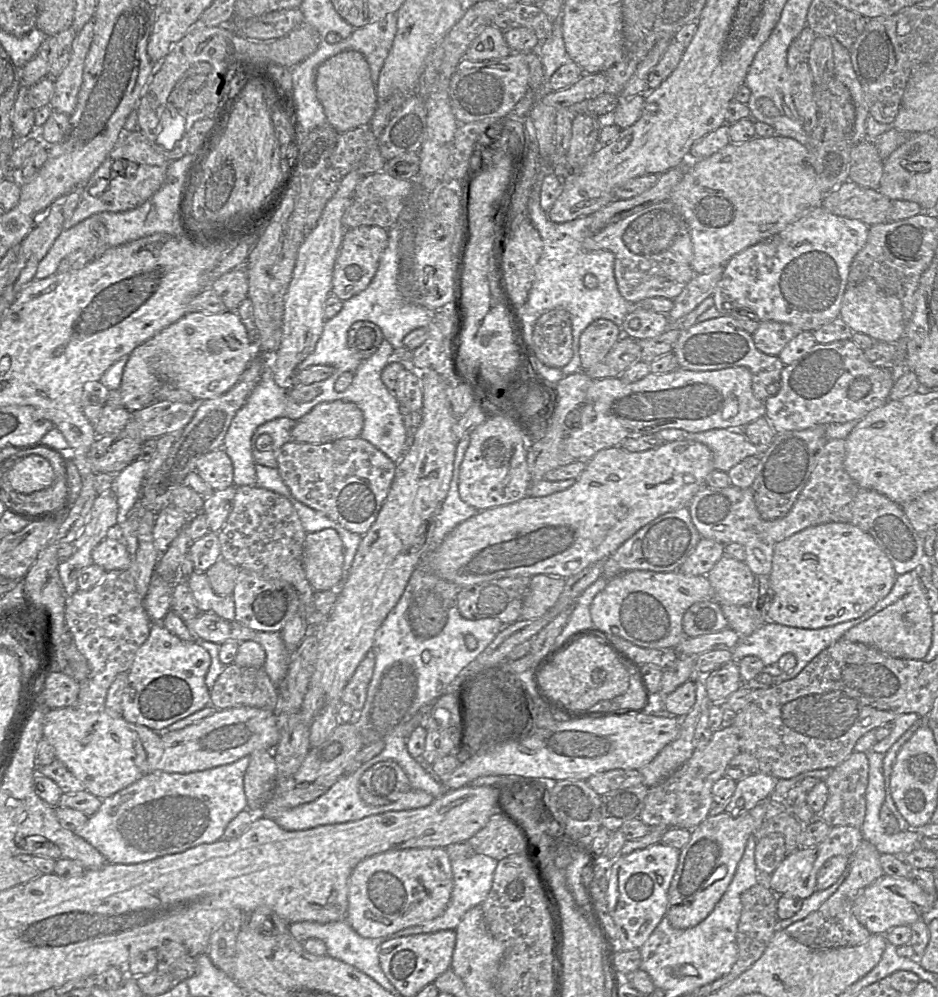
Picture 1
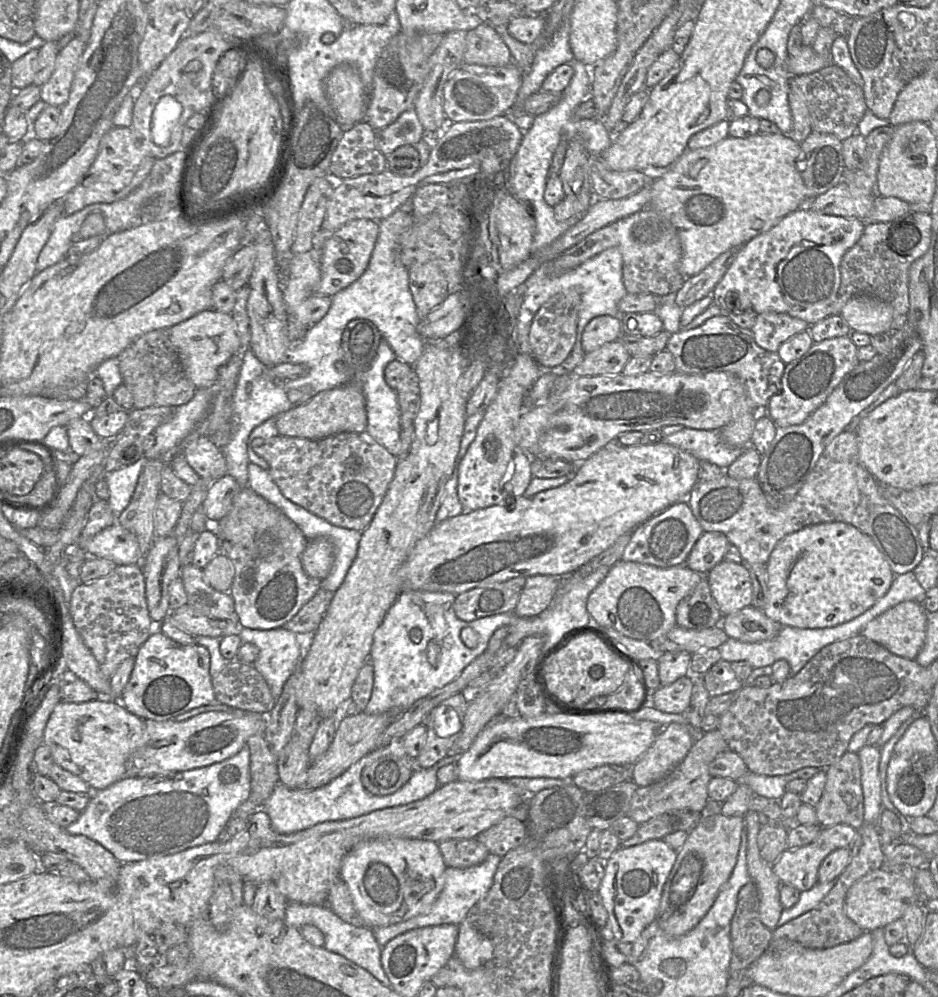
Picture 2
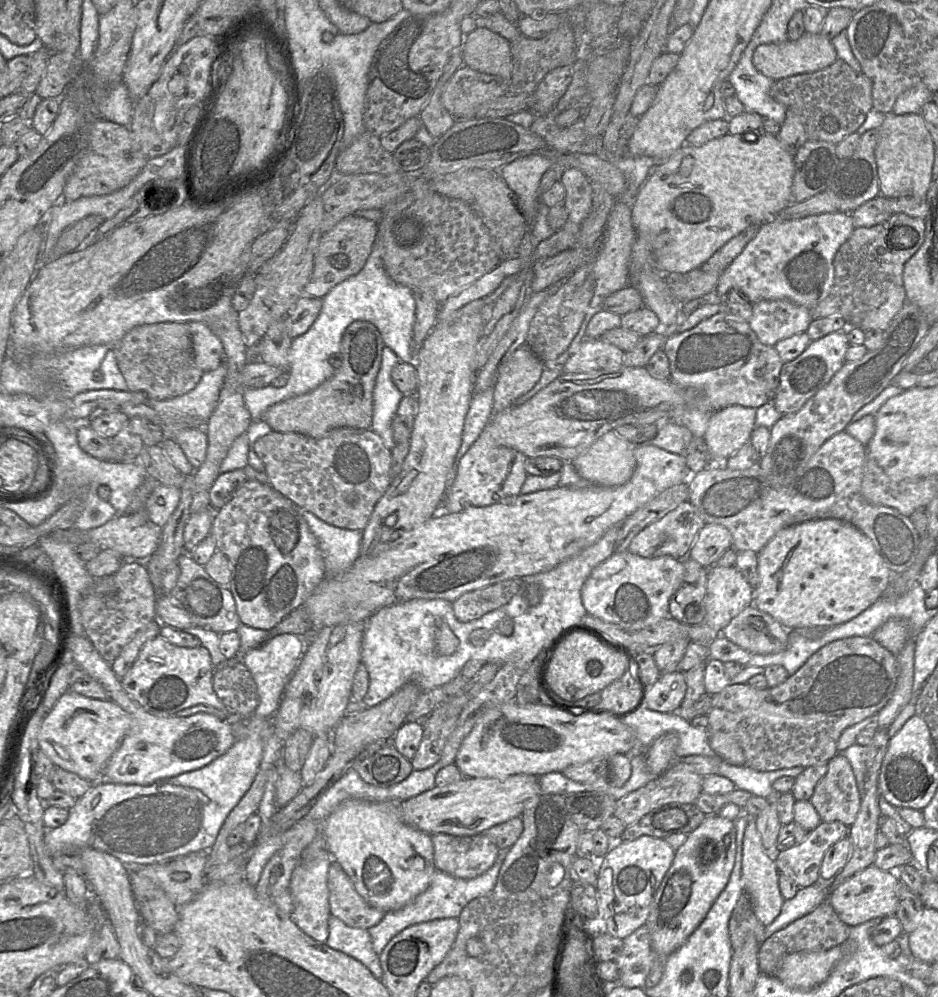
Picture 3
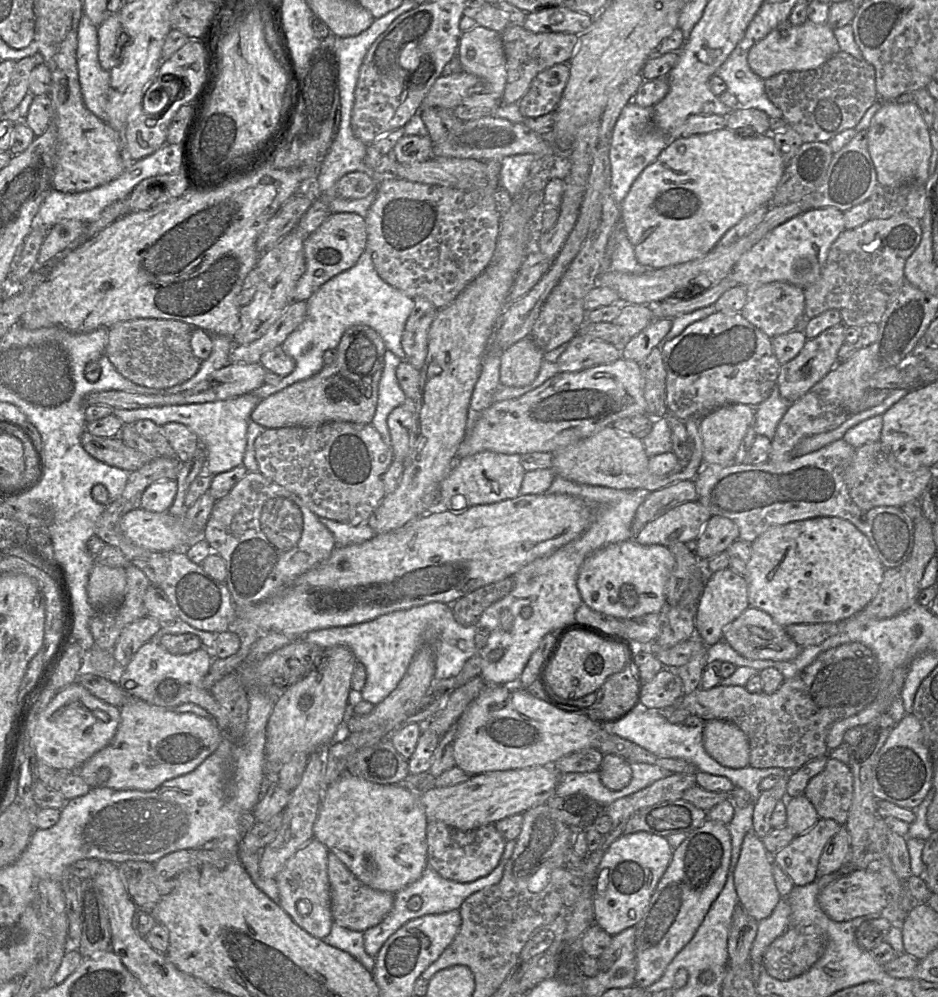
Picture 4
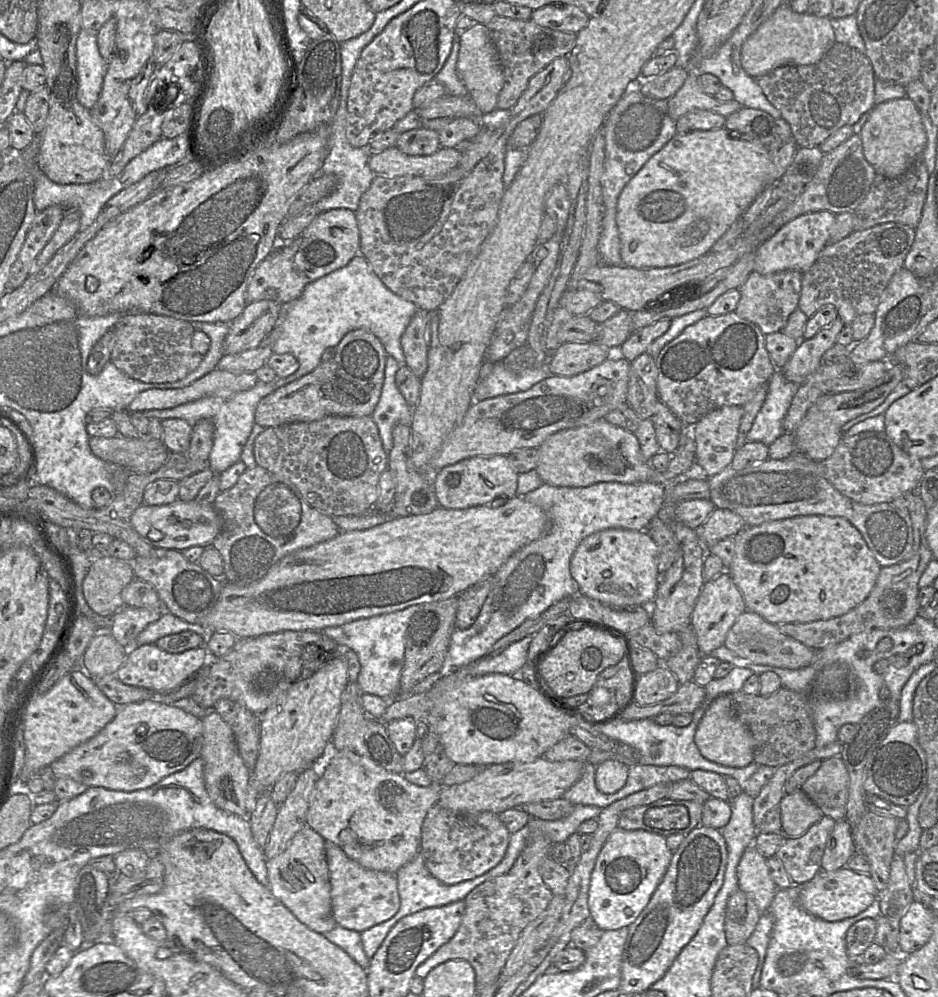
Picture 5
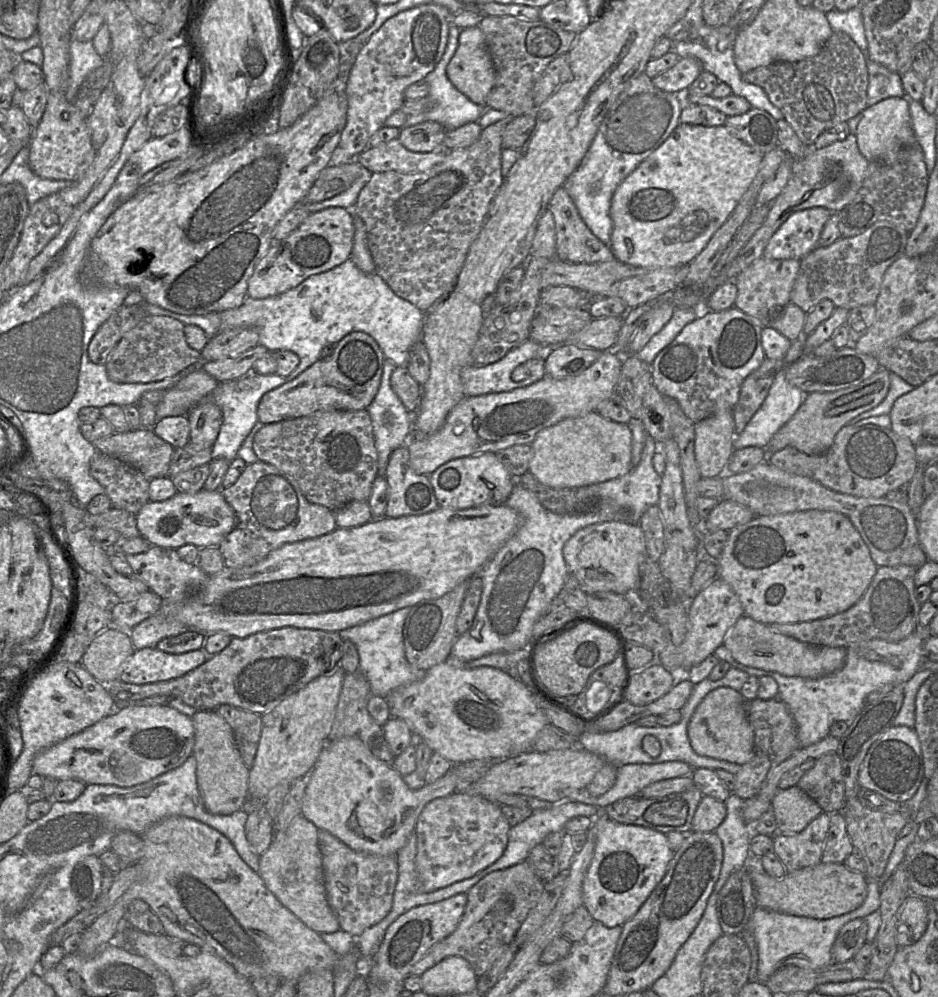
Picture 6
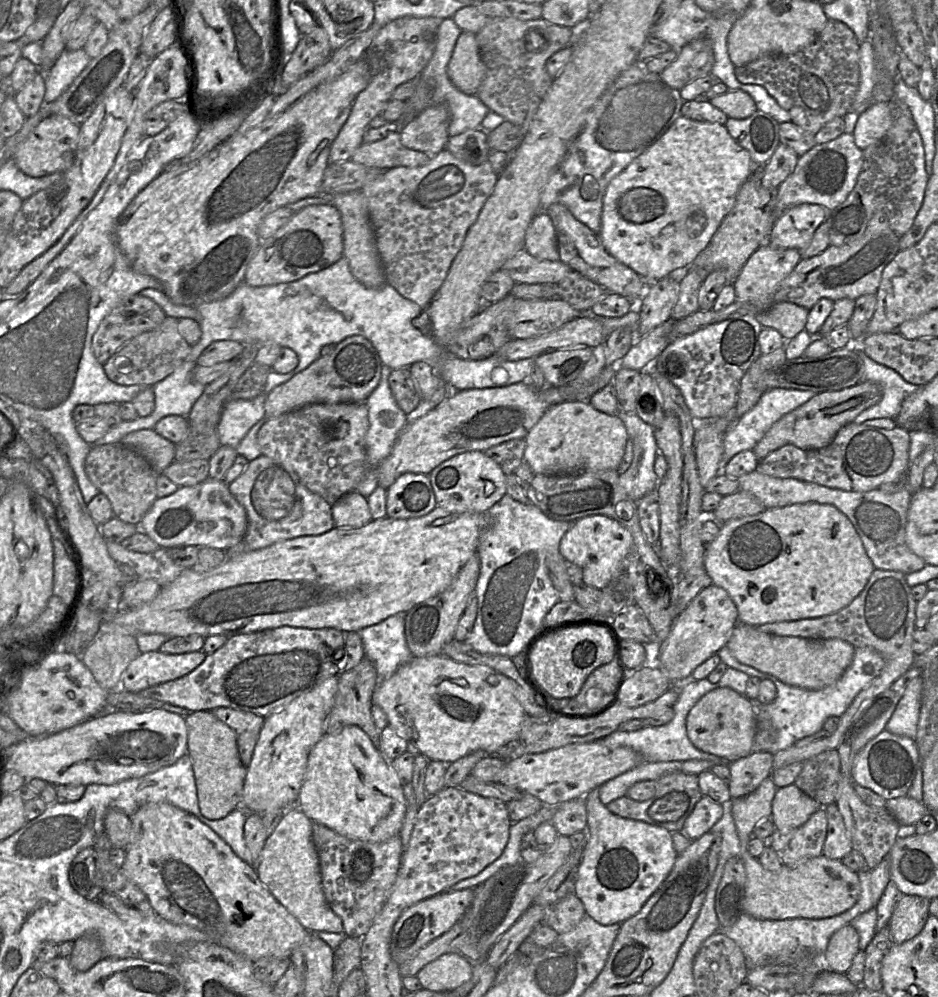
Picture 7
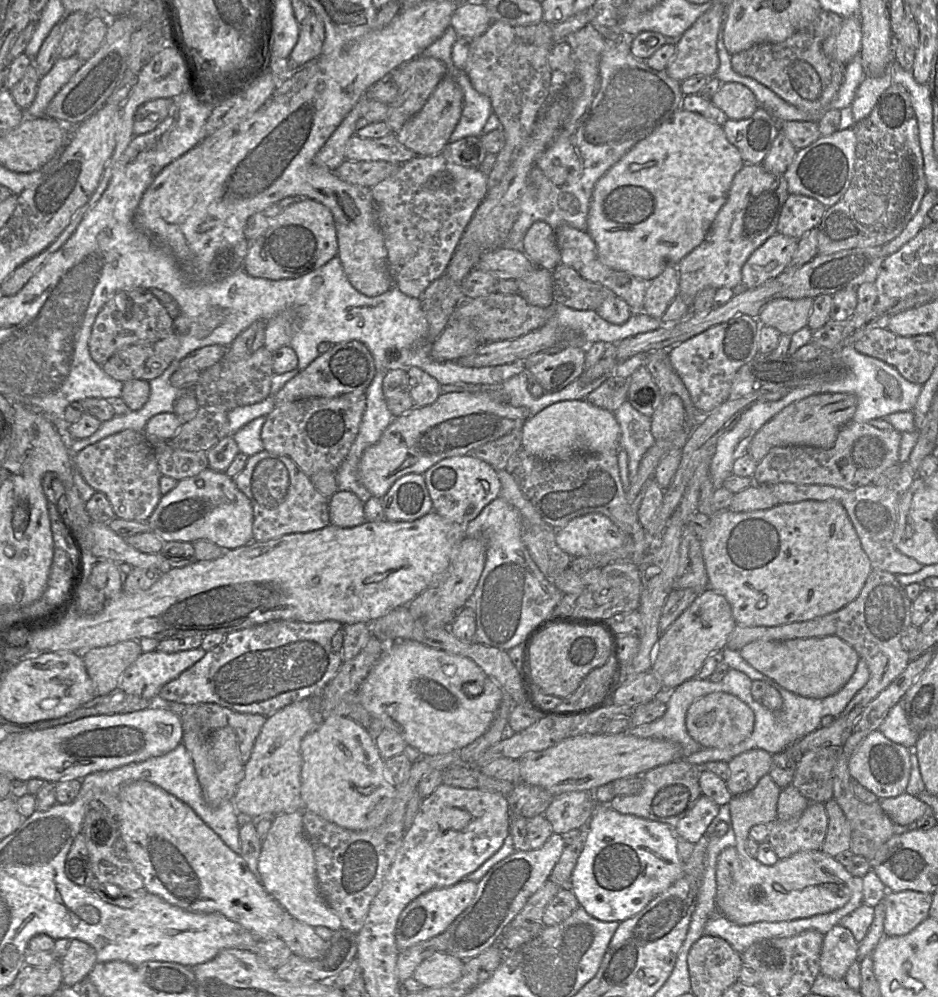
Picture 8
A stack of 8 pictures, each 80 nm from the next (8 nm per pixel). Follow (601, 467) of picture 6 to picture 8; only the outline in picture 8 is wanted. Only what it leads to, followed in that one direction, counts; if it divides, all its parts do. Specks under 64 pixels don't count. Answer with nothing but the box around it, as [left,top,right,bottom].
[522,400,620,460]

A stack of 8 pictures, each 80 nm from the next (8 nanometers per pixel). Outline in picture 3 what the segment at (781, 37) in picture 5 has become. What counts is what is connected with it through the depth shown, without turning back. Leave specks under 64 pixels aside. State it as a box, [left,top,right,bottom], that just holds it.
[752,32,837,80]

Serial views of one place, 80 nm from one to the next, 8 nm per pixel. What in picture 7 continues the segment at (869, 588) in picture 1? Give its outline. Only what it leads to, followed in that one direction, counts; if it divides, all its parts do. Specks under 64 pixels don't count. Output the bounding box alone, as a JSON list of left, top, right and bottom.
[704,503,875,626]

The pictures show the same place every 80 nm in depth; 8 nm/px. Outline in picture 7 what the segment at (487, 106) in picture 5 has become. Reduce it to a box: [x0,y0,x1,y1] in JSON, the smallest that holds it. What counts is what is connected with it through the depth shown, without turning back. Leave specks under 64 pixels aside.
[447,32,485,95]

